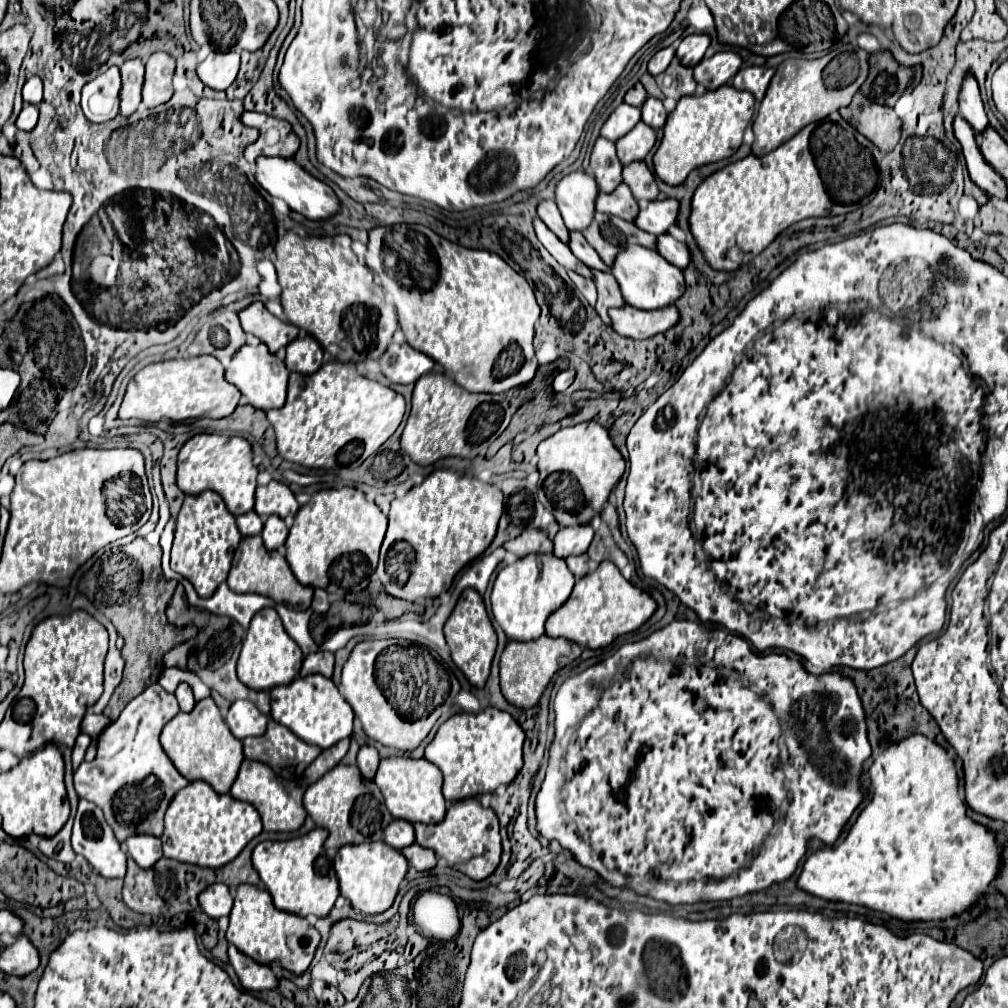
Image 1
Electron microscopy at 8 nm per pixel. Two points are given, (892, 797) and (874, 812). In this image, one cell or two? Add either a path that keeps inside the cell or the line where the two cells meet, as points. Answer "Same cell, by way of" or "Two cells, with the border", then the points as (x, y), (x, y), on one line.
Same cell, by way of (885, 809)

